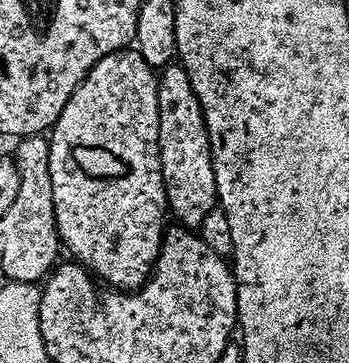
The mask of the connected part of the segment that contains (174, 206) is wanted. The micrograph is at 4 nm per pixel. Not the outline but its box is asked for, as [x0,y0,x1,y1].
[158,65,218,229]

